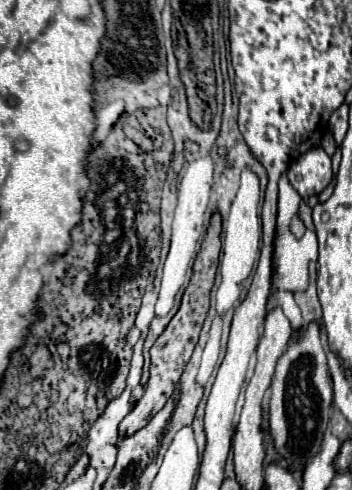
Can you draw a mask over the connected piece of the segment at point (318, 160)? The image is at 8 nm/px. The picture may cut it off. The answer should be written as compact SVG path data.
M322 147L310 149L288 169L288 181L300 195L322 193L332 181L330 157Z

